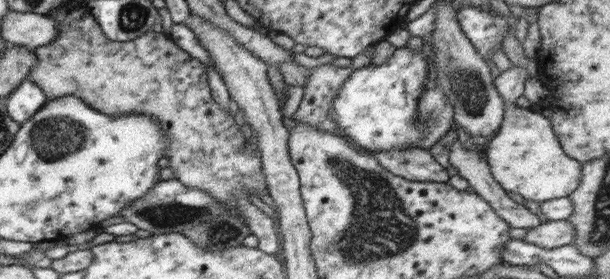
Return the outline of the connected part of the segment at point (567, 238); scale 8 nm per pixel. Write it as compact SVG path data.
M566 220L545 221L535 228L529 228L523 241L549 250L565 244L571 245L574 241L574 232L574 226Z

